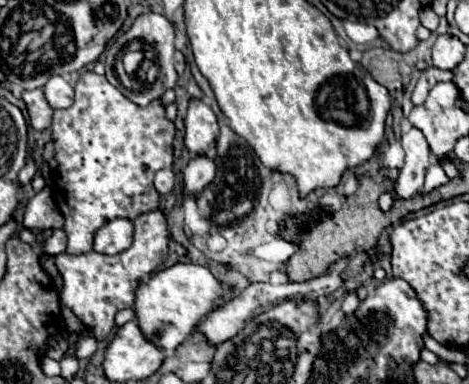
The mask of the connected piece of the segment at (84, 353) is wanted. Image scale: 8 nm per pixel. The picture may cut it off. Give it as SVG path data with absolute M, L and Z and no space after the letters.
M87 335L87 337L79 337L79 341L75 343L75 351L73 355L77 359L89 359L97 349L97 339L93 335Z

